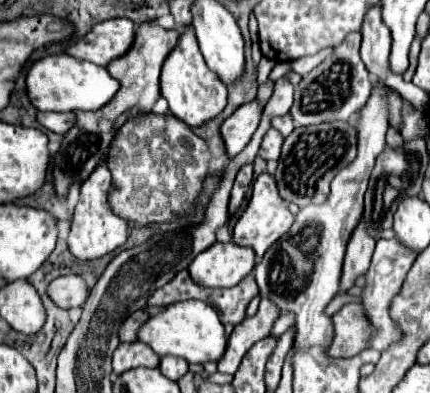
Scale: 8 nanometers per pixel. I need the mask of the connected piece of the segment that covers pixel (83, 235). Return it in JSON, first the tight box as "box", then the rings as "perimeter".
{"box":[67,163,129,261],"perimeter":[[[101,163],[83,183],[79,203],[77,203],[77,207],[73,211],[73,219],[71,219],[71,231],[67,237],[67,245],[69,245],[69,251],[73,253],[73,257],[77,257],[79,261],[99,259],[107,253],[113,253],[127,241],[129,225],[111,211],[111,207],[107,203],[109,189],[111,189],[111,173],[109,173],[107,165]]]}

